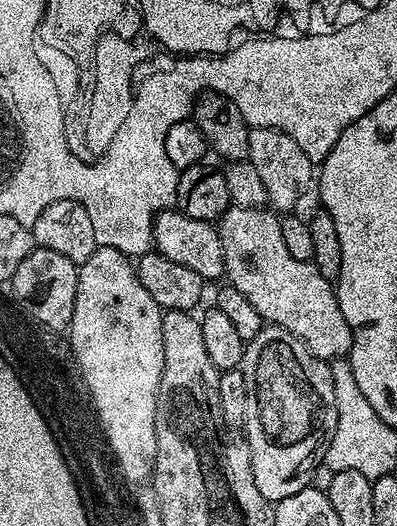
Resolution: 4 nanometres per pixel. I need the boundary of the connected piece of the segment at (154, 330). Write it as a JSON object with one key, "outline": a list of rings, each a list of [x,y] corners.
{"outline":[[[98,246],[94,254],[79,265],[78,294],[72,315],[72,353],[80,352],[80,365],[88,372],[90,390],[96,391],[92,404],[103,414],[106,431],[112,436],[114,450],[120,456],[122,471],[128,472],[130,478],[151,477],[156,467],[154,418],[164,365],[163,317],[164,312],[158,302],[154,302],[154,298],[150,298],[150,293],[142,287],[142,282],[138,282],[133,261],[118,250]]]}

